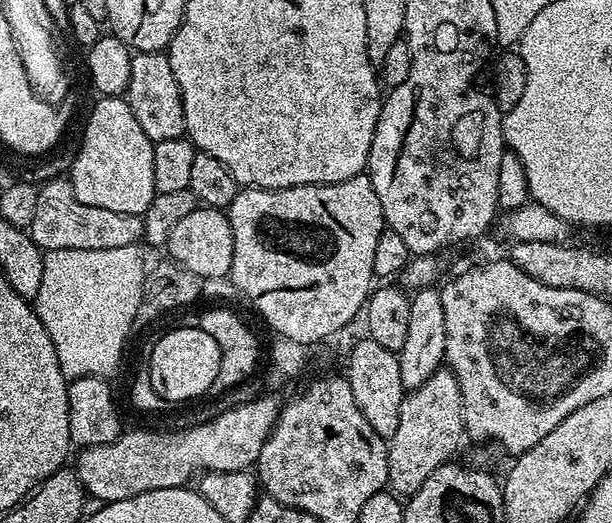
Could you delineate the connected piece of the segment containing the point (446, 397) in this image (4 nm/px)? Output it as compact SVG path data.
M442 366L422 386L411 389L404 397L402 410L398 414L398 430L394 430L394 434L387 441L387 487L401 498L412 496L422 487L422 482L426 482L426 478L430 478L430 474L434 474L434 470L438 470L438 466L449 463L455 457L452 455L459 450L460 439L465 439L465 436L464 402L460 383L451 368Z

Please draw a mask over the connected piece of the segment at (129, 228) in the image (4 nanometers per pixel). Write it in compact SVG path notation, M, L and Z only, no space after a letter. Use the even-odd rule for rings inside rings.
M71 179L48 180L39 185L38 206L30 229L32 241L44 252L54 250L115 250L118 246L140 244L144 240L144 221L134 214L117 214L114 210L102 210L102 206L86 206L78 202Z

